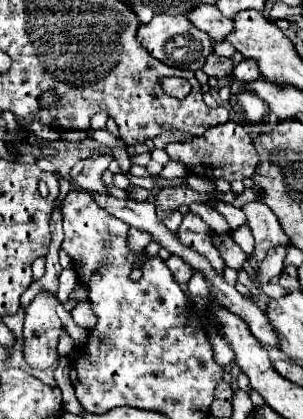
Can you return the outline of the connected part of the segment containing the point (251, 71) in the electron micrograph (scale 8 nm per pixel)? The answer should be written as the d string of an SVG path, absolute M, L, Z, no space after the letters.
M248 58L248 60L242 60L242 62L234 68L234 78L236 78L238 82L256 82L256 80L260 78L256 62L250 62L250 58Z

